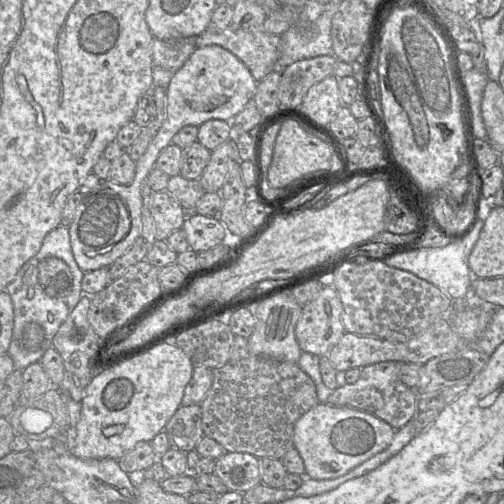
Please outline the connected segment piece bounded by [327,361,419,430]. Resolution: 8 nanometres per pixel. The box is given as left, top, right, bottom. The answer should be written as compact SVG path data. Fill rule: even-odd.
M383 361L362 368L359 379L353 384L337 387L327 403L370 412L389 423L395 430L411 421L417 410L418 393L406 386L399 378L400 365L405 362Z

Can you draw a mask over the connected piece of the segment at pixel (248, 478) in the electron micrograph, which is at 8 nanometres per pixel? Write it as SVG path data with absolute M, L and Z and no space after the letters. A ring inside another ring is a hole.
M227 452L215 461L213 474L229 491L245 493L261 483L260 459L248 453Z

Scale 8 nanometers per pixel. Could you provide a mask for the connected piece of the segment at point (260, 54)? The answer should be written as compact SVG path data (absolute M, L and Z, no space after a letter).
M206 29L195 38L197 48L219 45L233 53L259 82L273 69L280 56L280 35L263 30Z

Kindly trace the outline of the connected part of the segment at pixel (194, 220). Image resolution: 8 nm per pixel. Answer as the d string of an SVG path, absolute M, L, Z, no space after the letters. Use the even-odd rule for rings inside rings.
M187 213L182 229L190 249L197 252L207 251L224 241L227 227L219 217L198 213Z

